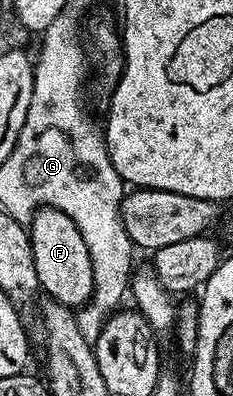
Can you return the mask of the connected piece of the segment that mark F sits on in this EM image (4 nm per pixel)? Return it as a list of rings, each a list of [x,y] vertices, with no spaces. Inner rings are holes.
[[[41,208],[31,217],[29,231],[40,289],[66,308],[82,308],[93,294],[93,262],[73,218],[56,208]]]

